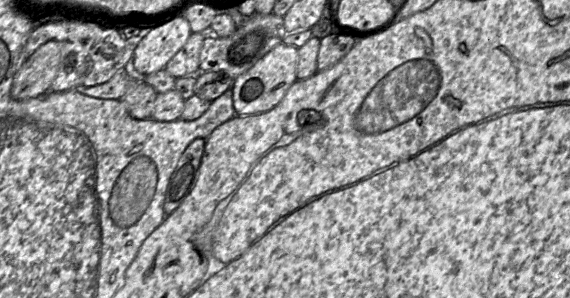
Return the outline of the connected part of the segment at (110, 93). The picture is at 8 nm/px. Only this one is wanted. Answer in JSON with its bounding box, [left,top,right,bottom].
[70,60,145,100]

